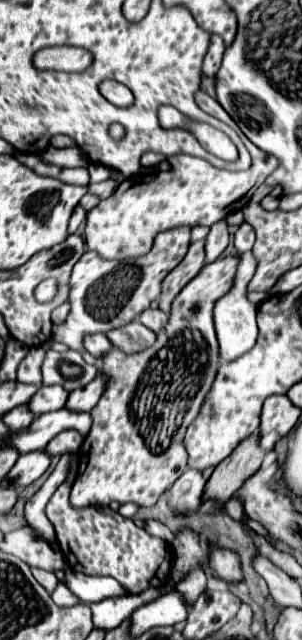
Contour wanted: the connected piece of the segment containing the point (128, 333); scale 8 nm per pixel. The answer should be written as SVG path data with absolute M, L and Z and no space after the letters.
M133 319L131 323L109 331L107 337L117 349L121 349L125 353L143 351L145 347L153 345L153 341L155 341L155 333L149 331L149 327L145 327L139 319Z

